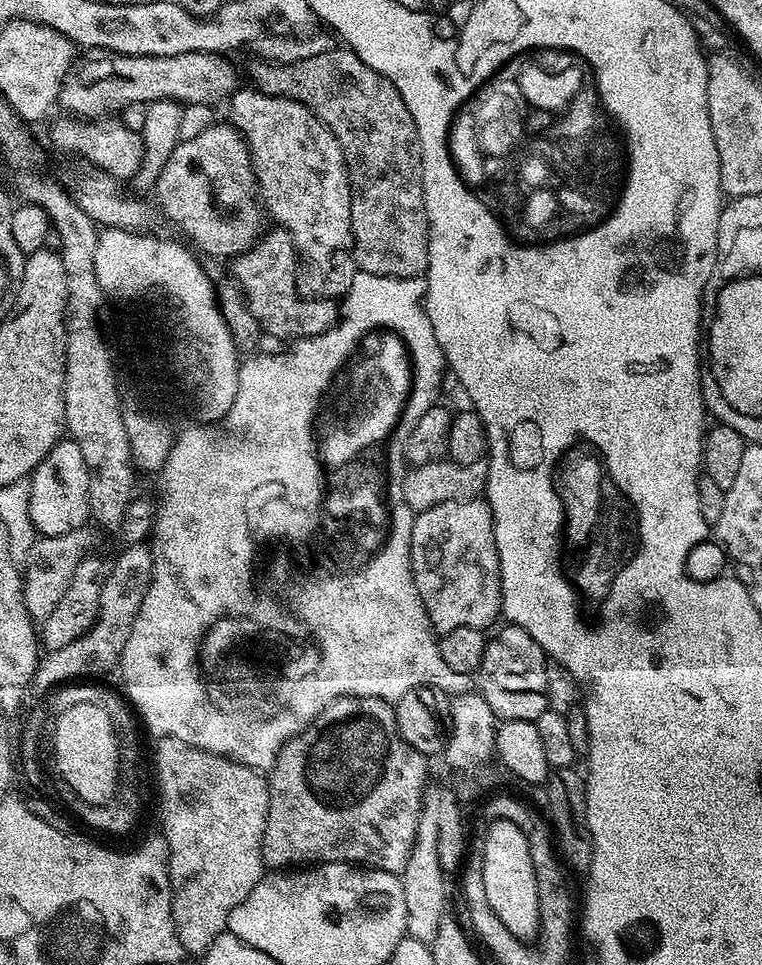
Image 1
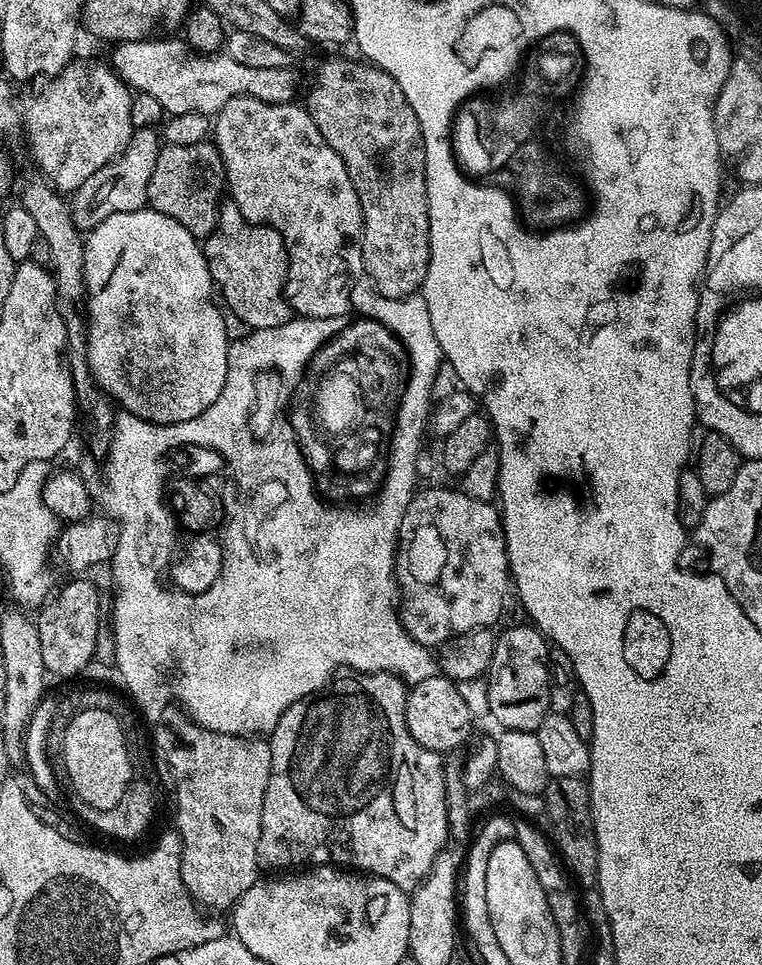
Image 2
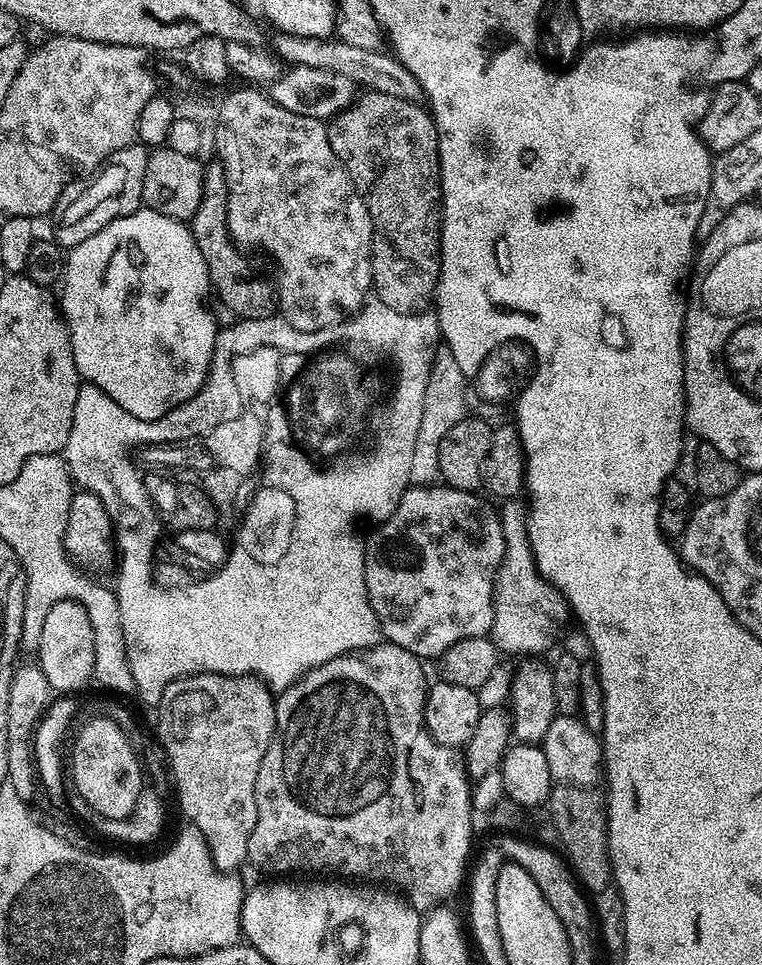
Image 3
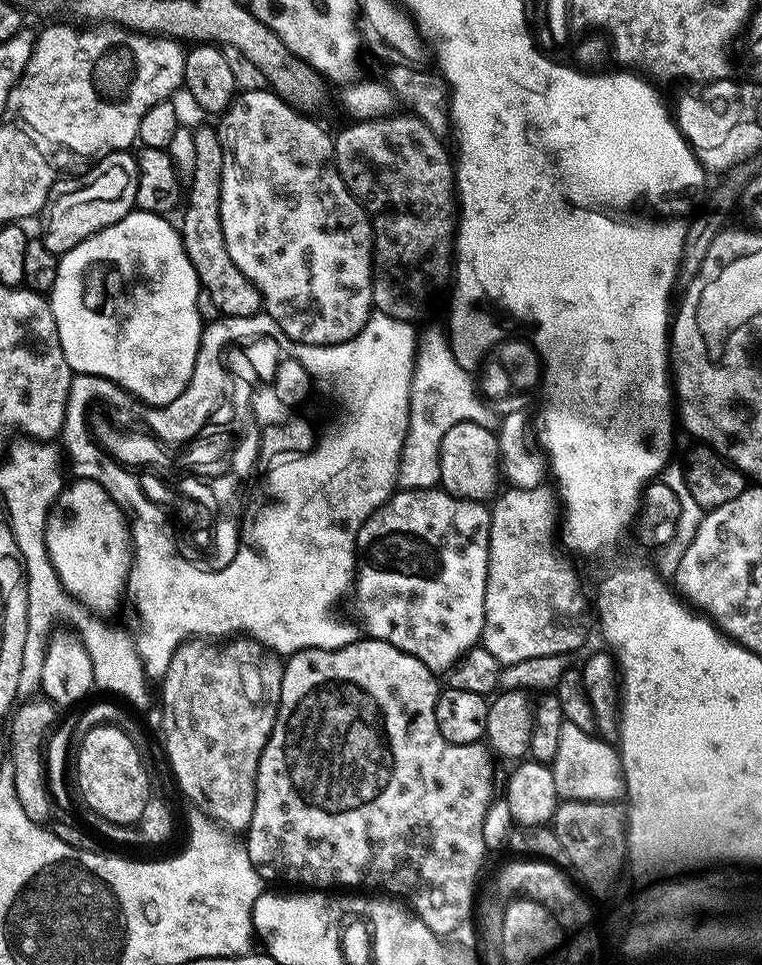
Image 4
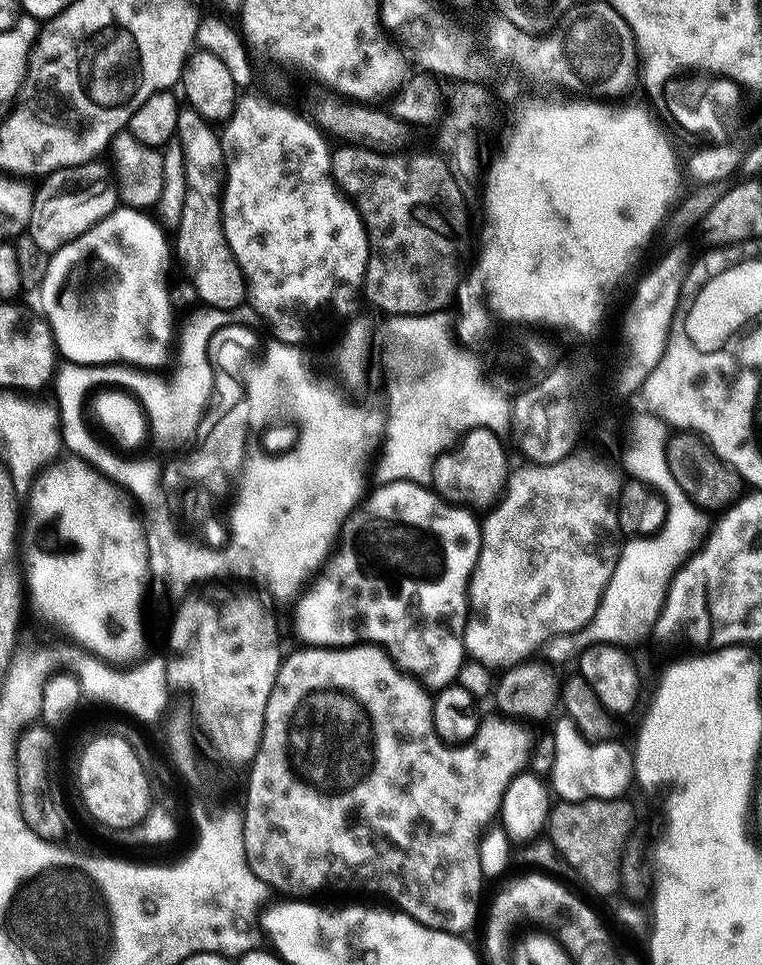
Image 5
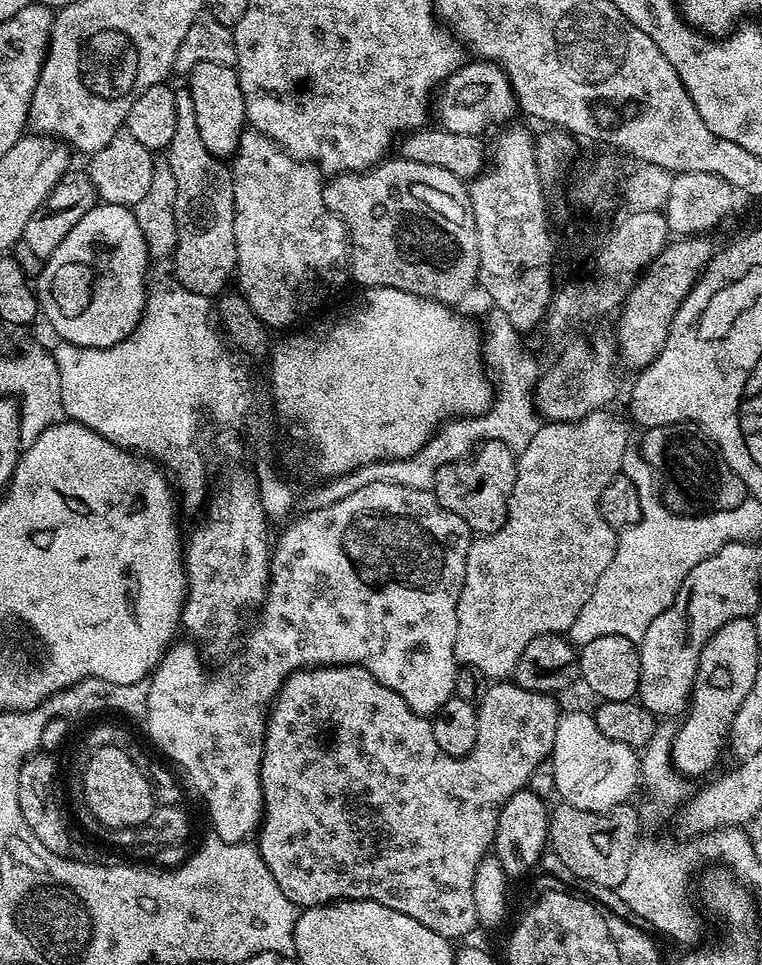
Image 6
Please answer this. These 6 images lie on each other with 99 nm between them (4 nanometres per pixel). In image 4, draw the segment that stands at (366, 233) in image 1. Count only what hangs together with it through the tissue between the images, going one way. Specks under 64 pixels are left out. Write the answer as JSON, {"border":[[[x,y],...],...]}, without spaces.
{"border":[[[389,114],[386,116],[381,116],[378,120],[361,120],[359,122],[349,123],[349,128],[344,128],[340,133],[335,133],[334,143],[336,145],[336,169],[338,170],[338,174],[342,178],[342,182],[346,182],[346,186],[350,190],[350,194],[353,198],[356,199],[357,202],[363,206],[364,211],[368,213],[371,221],[372,221],[372,303],[374,305],[375,311],[381,312],[382,314],[386,314],[387,316],[392,316],[395,320],[406,320],[411,321],[413,319],[412,312],[408,308],[416,308],[419,304],[424,304],[428,300],[428,295],[431,292],[436,292],[440,287],[443,286],[444,283],[449,283],[450,277],[454,272],[454,237],[456,235],[456,226],[458,223],[458,197],[456,194],[456,181],[454,179],[454,164],[450,159],[449,152],[449,160],[448,160],[448,152],[444,149],[445,141],[436,137],[434,134],[430,132],[430,127],[423,124],[423,122],[413,114],[405,114],[406,116],[395,116],[395,114]]]}

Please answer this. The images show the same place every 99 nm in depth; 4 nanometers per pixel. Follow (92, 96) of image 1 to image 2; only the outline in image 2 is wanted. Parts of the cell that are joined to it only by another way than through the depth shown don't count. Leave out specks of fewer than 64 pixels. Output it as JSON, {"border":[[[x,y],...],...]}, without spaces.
{"border":[[[149,38],[146,40],[135,40],[134,42],[126,42],[125,44],[117,44],[111,50],[112,60],[110,59],[110,67],[112,71],[117,72],[121,80],[128,83],[129,88],[136,92],[145,92],[151,94],[153,98],[158,98],[158,102],[162,102],[165,113],[168,116],[177,116],[178,114],[202,114],[209,118],[215,117],[217,112],[222,110],[222,106],[226,106],[226,102],[230,102],[230,98],[238,98],[239,96],[249,96],[250,98],[258,98],[258,102],[270,102],[271,104],[290,104],[293,103],[294,96],[292,91],[295,90],[296,84],[292,81],[292,74],[294,74],[292,68],[279,68],[278,70],[257,70],[255,66],[246,66],[242,62],[234,62],[234,58],[230,58],[227,54],[205,54],[197,52],[196,49],[185,42],[180,40],[156,40],[157,38]]]}

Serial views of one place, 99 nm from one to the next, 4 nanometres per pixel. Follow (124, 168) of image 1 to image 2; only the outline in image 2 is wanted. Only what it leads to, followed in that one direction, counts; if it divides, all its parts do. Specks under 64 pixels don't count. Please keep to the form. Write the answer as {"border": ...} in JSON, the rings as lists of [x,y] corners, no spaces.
{"border":[[[73,62],[66,65],[61,72],[51,77],[47,81],[48,84],[41,90],[37,96],[32,96],[28,100],[28,105],[23,105],[22,108],[22,136],[28,139],[28,144],[32,147],[32,156],[36,159],[36,164],[41,168],[43,175],[46,177],[49,184],[61,194],[71,194],[75,192],[78,186],[82,186],[82,182],[86,182],[86,178],[90,178],[90,174],[94,174],[98,170],[102,170],[104,166],[116,159],[121,152],[124,151],[125,146],[130,142],[132,133],[134,131],[132,123],[130,122],[130,106],[132,105],[132,98],[134,95],[133,89],[129,88],[126,81],[121,80],[117,72],[112,71],[107,63],[104,64],[79,64]]]}

